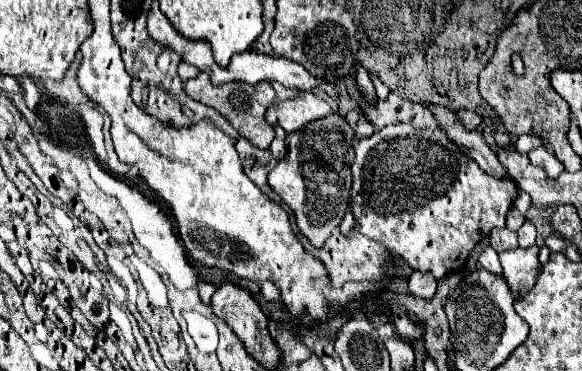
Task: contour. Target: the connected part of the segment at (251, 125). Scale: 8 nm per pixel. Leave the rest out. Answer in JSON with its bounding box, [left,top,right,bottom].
[184,73,274,149]

